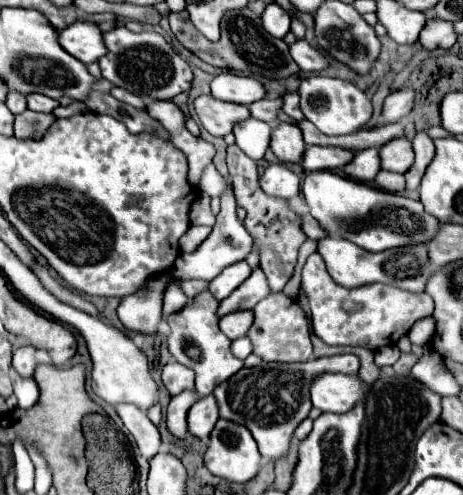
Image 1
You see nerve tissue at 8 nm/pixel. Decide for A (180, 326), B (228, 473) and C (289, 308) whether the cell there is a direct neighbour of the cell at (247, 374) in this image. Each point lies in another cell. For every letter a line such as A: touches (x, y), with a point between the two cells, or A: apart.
A: touches (226, 379)
B: touches (250, 433)
C: touches (288, 362)

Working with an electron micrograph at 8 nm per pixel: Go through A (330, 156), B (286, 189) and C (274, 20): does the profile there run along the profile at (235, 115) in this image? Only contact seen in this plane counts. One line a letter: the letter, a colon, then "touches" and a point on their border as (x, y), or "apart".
A: apart
B: apart
C: apart

